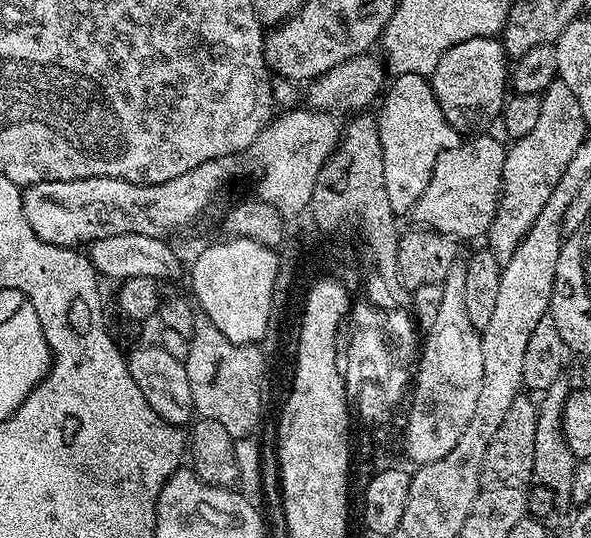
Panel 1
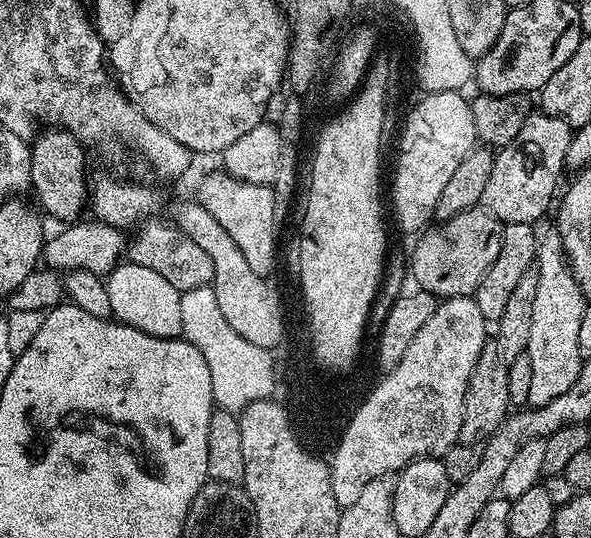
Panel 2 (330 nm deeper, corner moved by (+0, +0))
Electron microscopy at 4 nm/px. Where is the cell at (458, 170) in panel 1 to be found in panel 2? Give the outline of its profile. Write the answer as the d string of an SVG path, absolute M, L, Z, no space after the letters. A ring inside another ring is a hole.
M536 110L526 118L526 126L506 147L495 153L494 170L490 170L490 182L486 182L482 206L504 225L522 222L535 225L553 207L558 196L556 183L566 172L564 159L574 129L562 118L548 116ZM553 199L553 200L552 200ZM552 204L552 205L551 205Z

